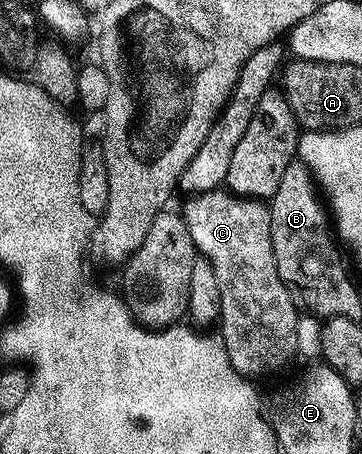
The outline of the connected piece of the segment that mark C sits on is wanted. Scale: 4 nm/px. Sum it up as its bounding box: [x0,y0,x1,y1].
[184,190,300,378]

